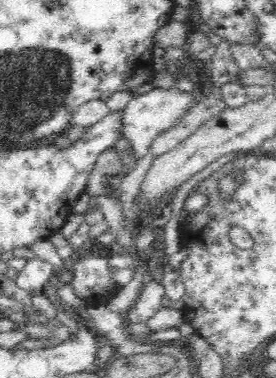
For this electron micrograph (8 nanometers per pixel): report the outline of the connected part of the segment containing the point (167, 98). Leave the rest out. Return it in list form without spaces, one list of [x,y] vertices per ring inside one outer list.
[[[175,86],[171,88],[153,88],[142,95],[135,95],[122,110],[122,137],[131,143],[134,157],[142,159],[156,140],[172,126],[178,124],[186,112],[199,100],[200,93],[181,92]]]

